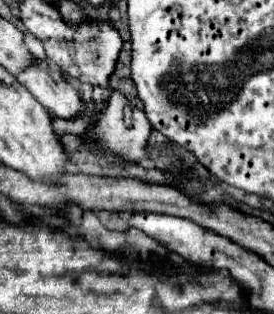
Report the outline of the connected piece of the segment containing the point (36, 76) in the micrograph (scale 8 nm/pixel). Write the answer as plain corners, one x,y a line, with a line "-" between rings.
34,59
32,65
16,77
46,109
58,117
74,117
82,111
76,89
64,81
62,73
54,73
46,61

